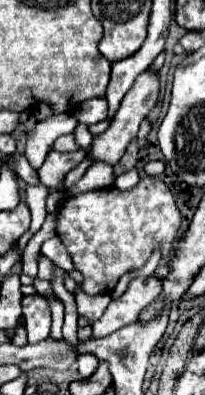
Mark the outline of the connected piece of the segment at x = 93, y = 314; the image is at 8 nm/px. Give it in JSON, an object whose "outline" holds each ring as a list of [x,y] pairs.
{"outline":[[[77,287],[73,291],[73,297],[77,301],[79,315],[85,317],[85,319],[89,319],[89,323],[95,323],[103,315],[103,311],[107,309],[107,303],[111,301],[111,295],[109,293],[107,295],[89,297],[89,295],[85,295],[85,291],[81,291],[81,287]]]}

